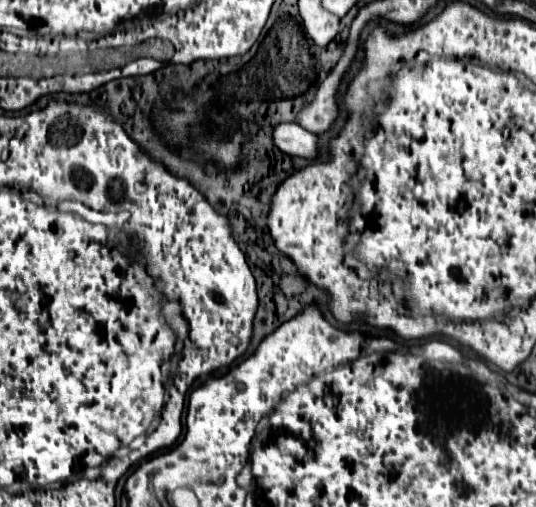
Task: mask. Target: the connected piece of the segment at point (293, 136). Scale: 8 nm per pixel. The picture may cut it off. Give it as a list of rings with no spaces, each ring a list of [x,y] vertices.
[[[296,122],[278,124],[276,130],[274,130],[274,144],[290,156],[302,156],[302,158],[308,158],[308,160],[314,160],[314,158],[320,156],[318,136],[304,130]]]

